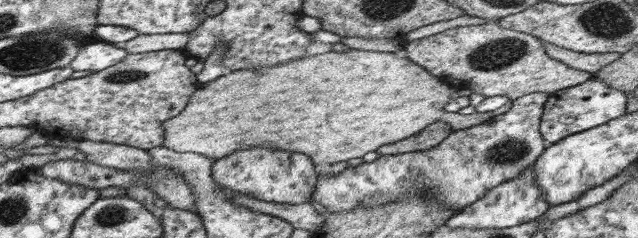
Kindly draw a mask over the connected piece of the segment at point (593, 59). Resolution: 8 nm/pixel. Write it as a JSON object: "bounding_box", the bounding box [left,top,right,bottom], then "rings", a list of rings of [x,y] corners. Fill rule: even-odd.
{"bounding_box":[542,41,622,75],"rings":[[[542,41],[542,45],[544,46],[545,53],[548,54],[550,58],[556,58],[557,61],[562,61],[565,65],[568,65],[573,69],[586,71],[591,75],[597,73],[607,64],[618,60],[622,54],[615,52],[590,54],[577,53],[569,51],[568,49],[563,49],[562,47],[557,47],[556,45],[551,45],[545,41]]]}

